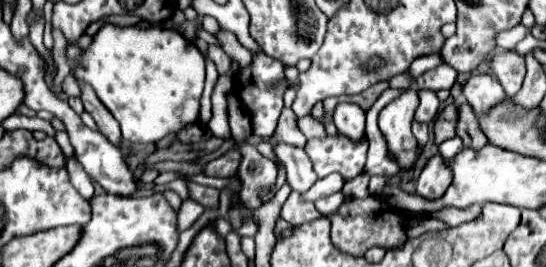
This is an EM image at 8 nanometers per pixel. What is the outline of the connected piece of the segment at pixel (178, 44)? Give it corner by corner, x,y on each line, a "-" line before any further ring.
104,23
96,35
92,35
92,43
80,53
78,67
72,75
88,83
104,107
114,115
120,123
122,139
128,143
156,143
170,133
178,133
188,123
196,123
200,115
200,95
204,89
204,57
198,47
184,39
180,33
158,29
158,27
138,27
138,25
112,25

